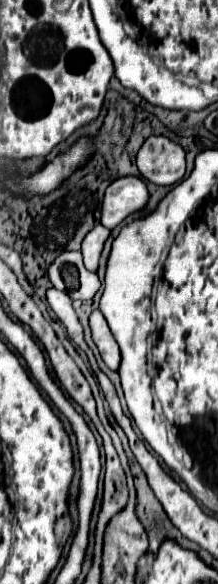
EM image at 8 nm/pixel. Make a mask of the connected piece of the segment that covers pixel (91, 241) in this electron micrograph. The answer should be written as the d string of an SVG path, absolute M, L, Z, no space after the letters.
M97 224L83 240L83 260L85 260L85 268L97 272L99 268L99 258L103 252L103 244L109 238L111 230L105 228L103 224Z

